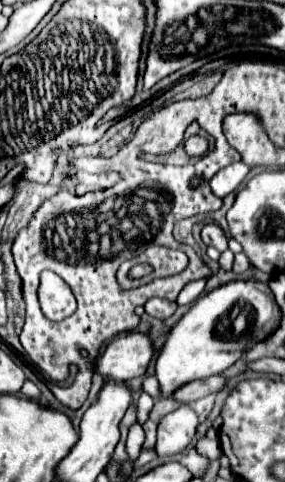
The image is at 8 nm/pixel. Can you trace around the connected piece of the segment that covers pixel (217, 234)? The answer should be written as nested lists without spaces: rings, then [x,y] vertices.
[[[208,223],[208,225],[204,225],[202,227],[202,241],[206,243],[206,245],[214,245],[218,251],[226,251],[228,249],[228,245],[226,245],[226,235],[224,235],[224,231],[222,231],[222,227],[220,225],[216,225],[216,223]]]

